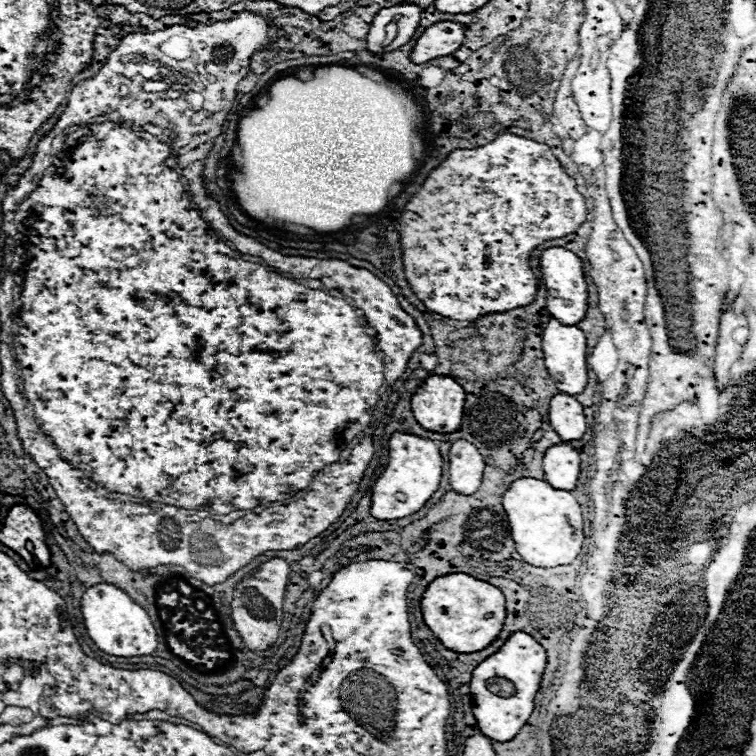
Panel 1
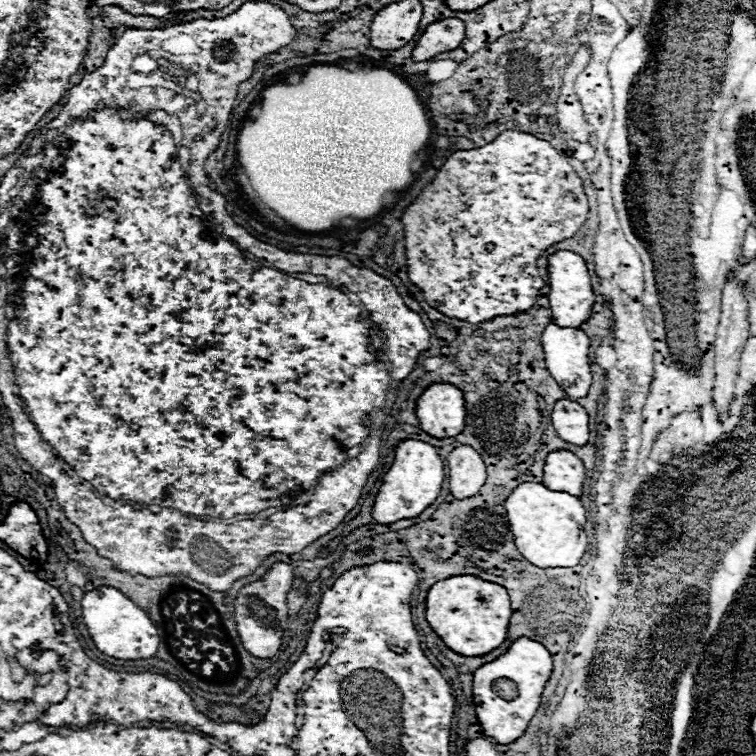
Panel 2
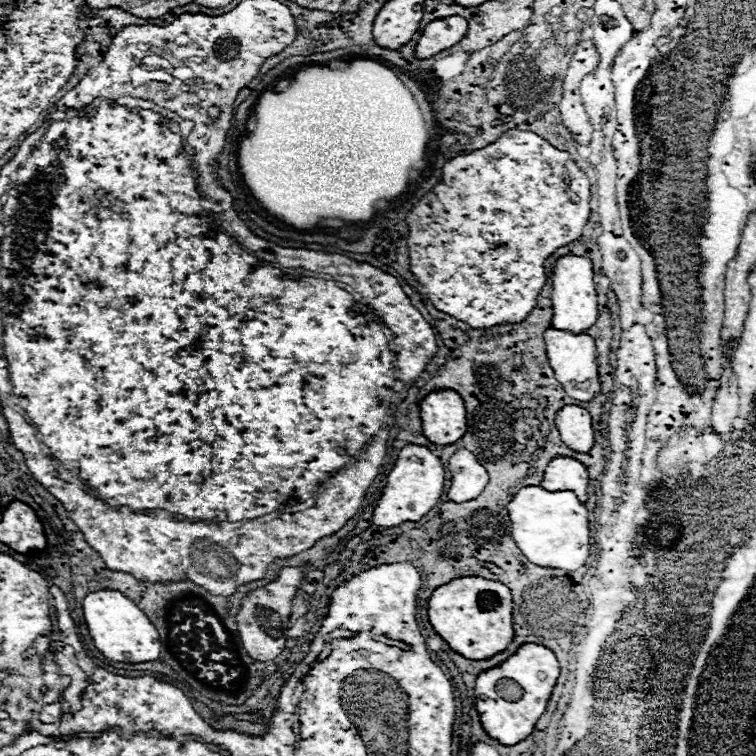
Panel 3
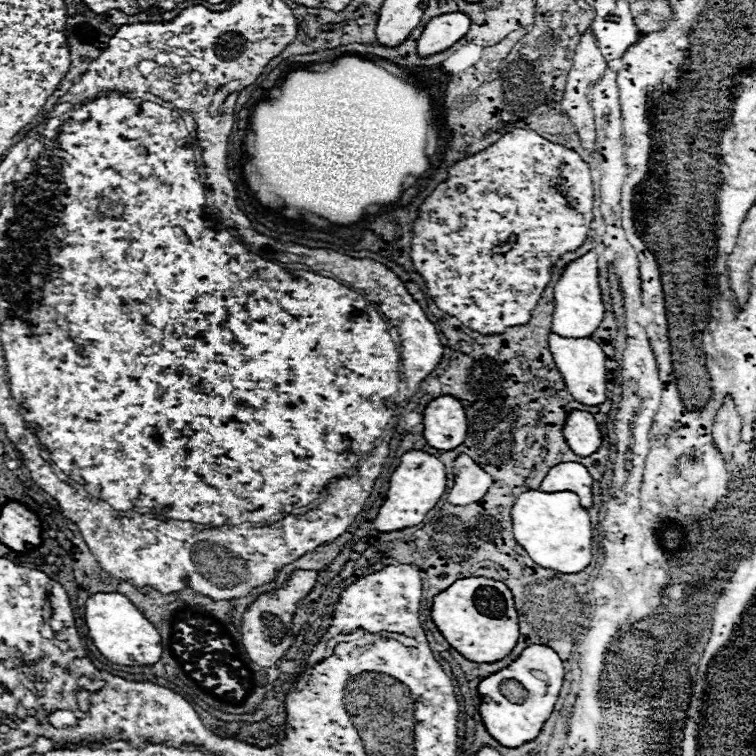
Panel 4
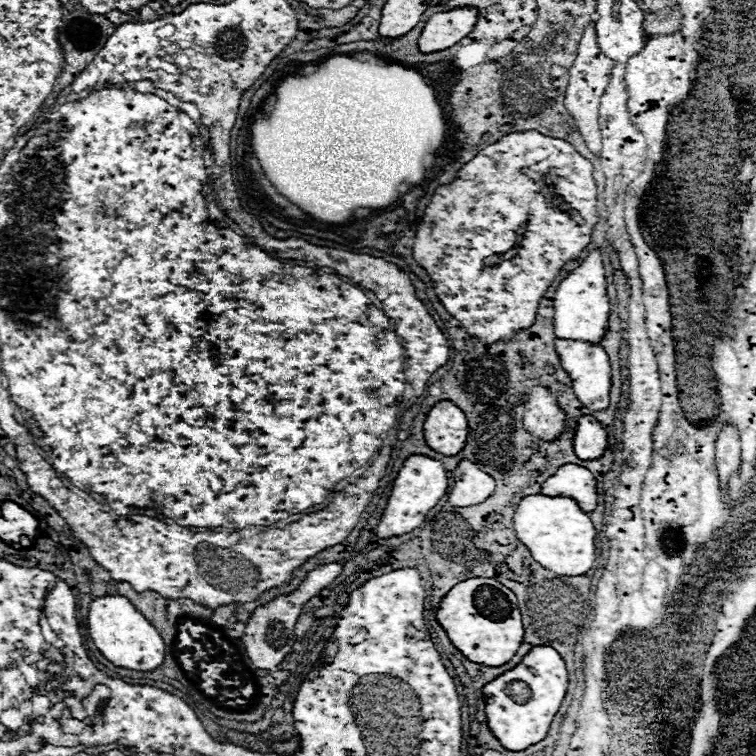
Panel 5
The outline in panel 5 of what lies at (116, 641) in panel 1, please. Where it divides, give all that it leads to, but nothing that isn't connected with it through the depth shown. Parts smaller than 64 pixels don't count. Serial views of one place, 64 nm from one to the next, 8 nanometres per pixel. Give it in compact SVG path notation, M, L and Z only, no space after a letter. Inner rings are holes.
M98 596L90 602L88 610L88 632L96 648L114 666L130 670L154 670L164 662L164 640L158 630L134 608L126 596Z

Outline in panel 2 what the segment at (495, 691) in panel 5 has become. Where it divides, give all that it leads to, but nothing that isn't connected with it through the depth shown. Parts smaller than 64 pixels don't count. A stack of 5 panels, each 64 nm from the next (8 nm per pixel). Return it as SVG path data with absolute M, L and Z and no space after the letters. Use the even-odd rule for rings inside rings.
M520 636L518 640L514 640L508 646L506 654L496 658L496 662L488 662L488 664L480 666L480 670L474 672L472 694L474 694L476 716L478 716L478 722L484 730L484 736L490 736L500 744L510 744L516 738L520 738L524 734L528 722L532 720L532 716L536 714L536 710L540 706L542 688L544 688L550 672L552 672L550 652L540 642L534 642L526 636ZM502 676L512 678L516 682L518 696L514 700L502 700L492 692L492 682L496 678L502 678Z

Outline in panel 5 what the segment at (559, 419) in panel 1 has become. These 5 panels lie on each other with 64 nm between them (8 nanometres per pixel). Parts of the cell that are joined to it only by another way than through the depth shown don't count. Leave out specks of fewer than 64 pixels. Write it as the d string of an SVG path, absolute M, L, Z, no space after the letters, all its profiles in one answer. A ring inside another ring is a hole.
M582 414L576 420L572 446L574 446L574 452L580 456L580 460L594 460L604 454L608 446L608 436L602 424L594 416Z

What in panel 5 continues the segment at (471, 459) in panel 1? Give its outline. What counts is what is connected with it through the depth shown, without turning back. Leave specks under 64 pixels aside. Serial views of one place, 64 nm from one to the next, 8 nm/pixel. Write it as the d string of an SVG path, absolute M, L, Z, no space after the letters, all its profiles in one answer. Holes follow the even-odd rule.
M462 460L456 466L454 472L454 486L448 492L448 502L450 506L456 508L466 508L474 506L478 502L484 502L496 488L496 482L492 476L482 472L474 462Z

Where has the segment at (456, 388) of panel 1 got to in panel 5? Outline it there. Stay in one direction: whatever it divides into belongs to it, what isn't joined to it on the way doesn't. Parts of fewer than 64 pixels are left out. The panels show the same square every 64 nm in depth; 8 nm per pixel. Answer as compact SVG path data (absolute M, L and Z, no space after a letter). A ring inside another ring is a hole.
M436 402L424 418L426 444L436 452L446 456L460 452L466 444L466 436L466 414L454 402Z

